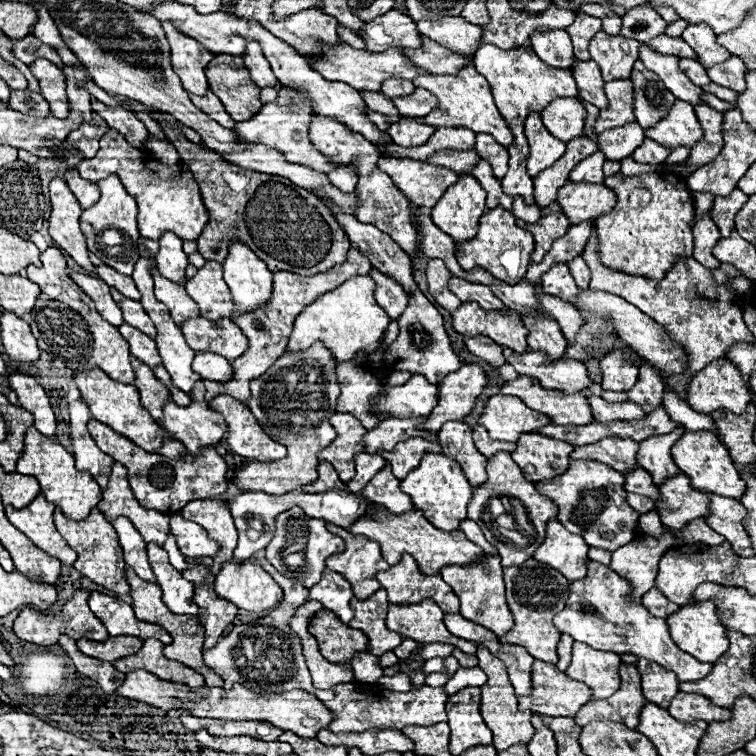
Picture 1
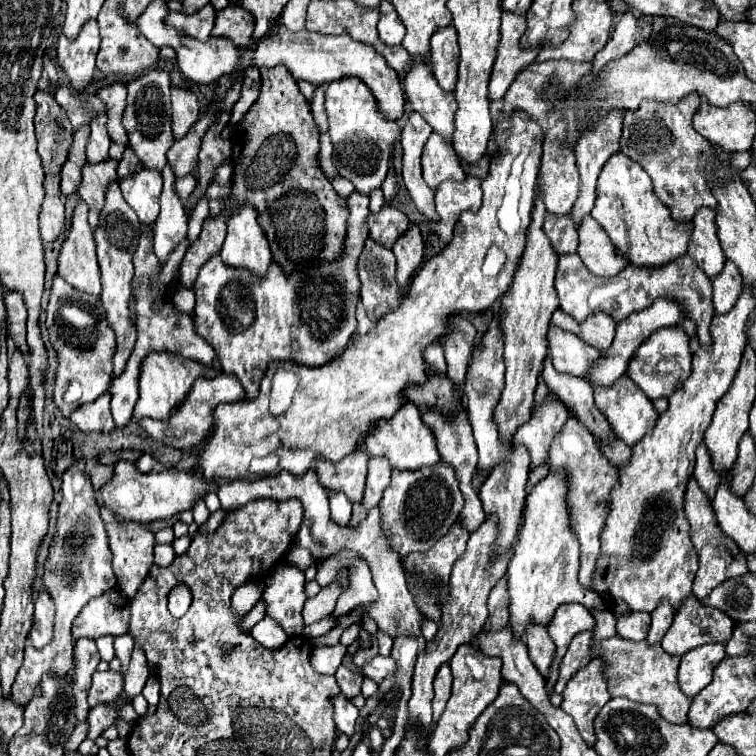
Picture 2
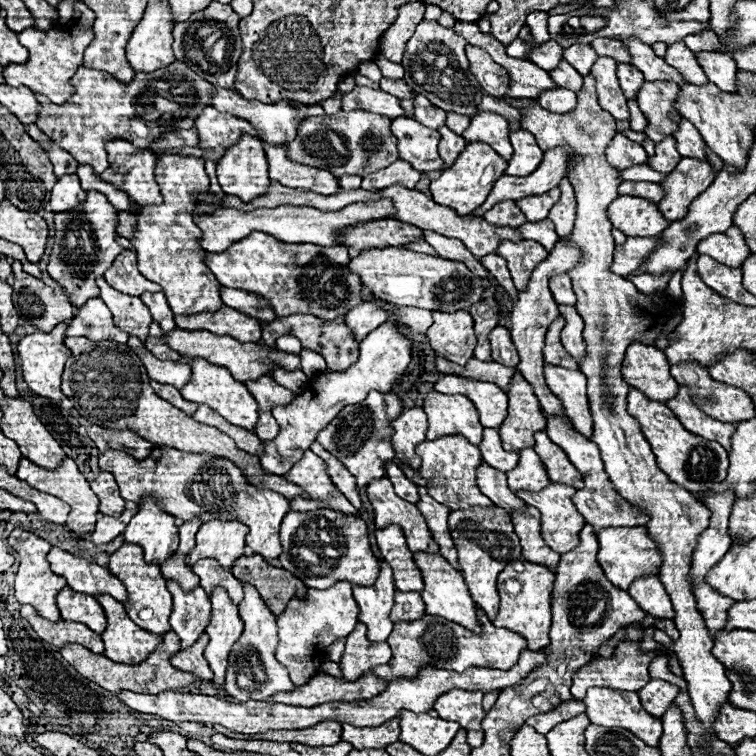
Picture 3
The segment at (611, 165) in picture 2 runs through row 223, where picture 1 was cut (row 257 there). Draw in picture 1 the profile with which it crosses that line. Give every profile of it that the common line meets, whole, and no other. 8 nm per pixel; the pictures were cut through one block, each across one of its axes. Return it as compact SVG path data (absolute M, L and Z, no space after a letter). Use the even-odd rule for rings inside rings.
M662 172L622 178L614 174L604 184L614 190L618 202L610 214L594 220L602 264L624 274L662 280L678 258L692 256L692 232L688 224L694 220L694 200L682 176Z

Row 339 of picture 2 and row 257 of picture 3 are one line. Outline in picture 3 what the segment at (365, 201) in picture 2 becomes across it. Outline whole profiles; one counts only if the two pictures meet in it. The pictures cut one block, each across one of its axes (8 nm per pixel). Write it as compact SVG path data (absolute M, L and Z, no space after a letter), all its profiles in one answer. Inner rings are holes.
M252 232L246 238L234 242L224 252L204 256L206 266L214 272L218 282L226 288L238 288L256 294L270 302L276 316L290 314L314 314L322 320L334 320L362 302L362 286L346 286L346 262L350 262L346 246L314 246L314 244L286 244L264 232ZM316 266L336 266L340 270L334 276L310 276L316 274Z

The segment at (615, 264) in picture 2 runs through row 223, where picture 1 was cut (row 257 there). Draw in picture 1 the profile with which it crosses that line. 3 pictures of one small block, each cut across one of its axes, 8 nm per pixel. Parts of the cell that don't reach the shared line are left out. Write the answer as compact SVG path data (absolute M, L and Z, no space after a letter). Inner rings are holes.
M596 232L588 240L584 252L580 254L592 270L590 290L604 290L616 294L636 308L640 308L654 322L664 326L670 340L680 344L686 352L686 370L700 372L708 362L718 360L736 342L754 342L754 336L742 320L742 310L738 306L738 296L730 290L730 280L738 278L738 270L730 264L720 264L718 270L704 268L694 258L678 258L668 270L664 280L648 280L642 276L628 276L624 272L610 270L598 260L598 240Z

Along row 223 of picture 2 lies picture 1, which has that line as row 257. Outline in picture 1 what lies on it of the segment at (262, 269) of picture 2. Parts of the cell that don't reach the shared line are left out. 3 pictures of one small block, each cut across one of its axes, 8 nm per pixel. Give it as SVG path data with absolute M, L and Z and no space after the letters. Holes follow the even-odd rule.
M234 242L228 248L228 258L224 260L224 280L234 298L234 316L248 314L270 300L272 272L242 242Z

